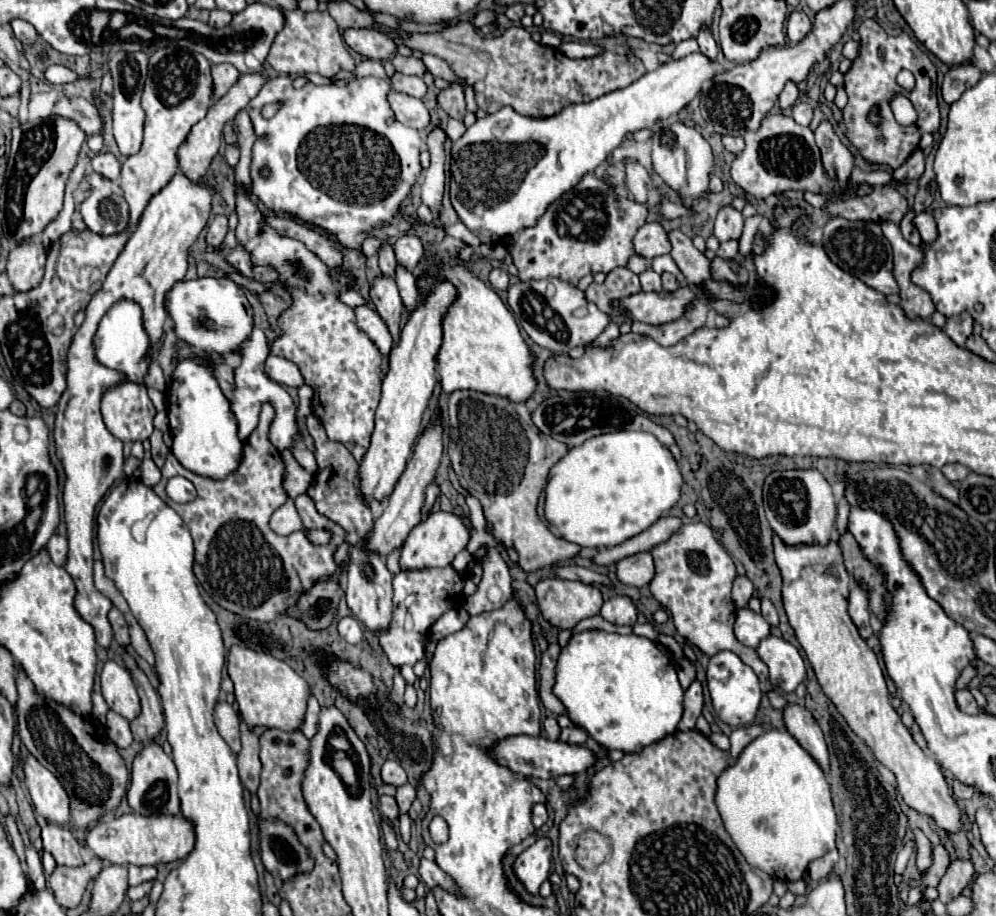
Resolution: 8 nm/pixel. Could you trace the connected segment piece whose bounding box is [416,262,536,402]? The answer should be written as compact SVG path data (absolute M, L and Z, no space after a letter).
M454 262L454 266L444 266L444 268L440 268L436 264L428 264L422 270L422 274L416 282L422 302L434 292L436 284L446 282L446 280L450 280L456 286L456 300L448 306L448 310L442 318L444 340L442 340L442 346L436 354L436 372L440 376L442 390L446 394L450 394L454 390L478 390L478 392L486 392L486 394L506 396L514 402L526 402L536 388L536 380L532 378L532 370L530 370L532 354L520 336L520 328L518 328L512 312L504 306L504 302L500 300L500 296L492 288L488 288L476 274L472 274L460 262Z

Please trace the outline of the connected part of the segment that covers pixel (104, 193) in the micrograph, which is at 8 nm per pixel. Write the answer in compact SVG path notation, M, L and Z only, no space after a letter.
M98 172L88 176L90 194L80 202L80 212L90 230L98 234L116 234L126 228L128 204L120 186Z

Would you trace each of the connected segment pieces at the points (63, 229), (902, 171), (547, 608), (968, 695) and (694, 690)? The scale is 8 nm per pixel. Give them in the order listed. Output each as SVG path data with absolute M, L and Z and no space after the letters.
M66 192L64 206L58 212L58 216L44 228L42 232L42 244L48 248L54 240L58 240L62 234L66 234L72 228L72 214L74 214L74 192Z
M916 148L908 160L894 170L894 176L904 176L908 180L920 180L920 176L924 174L924 152L920 148Z
M546 578L536 584L536 600L542 616L556 628L572 628L576 622L596 616L602 594L596 586L562 578Z
M966 688L956 692L956 704L958 704L958 708L960 708L962 712L966 712L966 714L972 714L972 716L980 714L980 708L978 708L978 704L976 704L972 692L966 690Z
M698 678L692 680L692 684L688 686L688 690L684 692L684 716L678 724L678 730L692 730L696 728L696 720L702 714L702 686L698 682Z

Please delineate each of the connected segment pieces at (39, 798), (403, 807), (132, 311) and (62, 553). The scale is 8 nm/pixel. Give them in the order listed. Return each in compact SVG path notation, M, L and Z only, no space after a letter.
M34 756L24 760L24 778L34 804L34 812L44 816L48 822L64 826L70 820L70 800L58 778Z
M404 784L404 786L398 788L398 792L396 792L396 802L398 802L398 806L400 806L400 812L408 812L408 808L410 808L410 804L412 804L414 800L416 800L416 790L414 790L414 786Z
M122 298L110 306L110 310L102 316L102 320L98 324L92 346L94 346L96 360L102 366L120 372L128 382L136 382L136 384L144 382L148 366L152 362L150 338L148 338L148 332L144 328L144 322L142 322L142 308L134 300Z
M54 534L48 544L46 544L46 550L52 558L54 564L58 566L64 566L66 564L66 558L68 558L68 538L66 536L60 536L60 534Z

